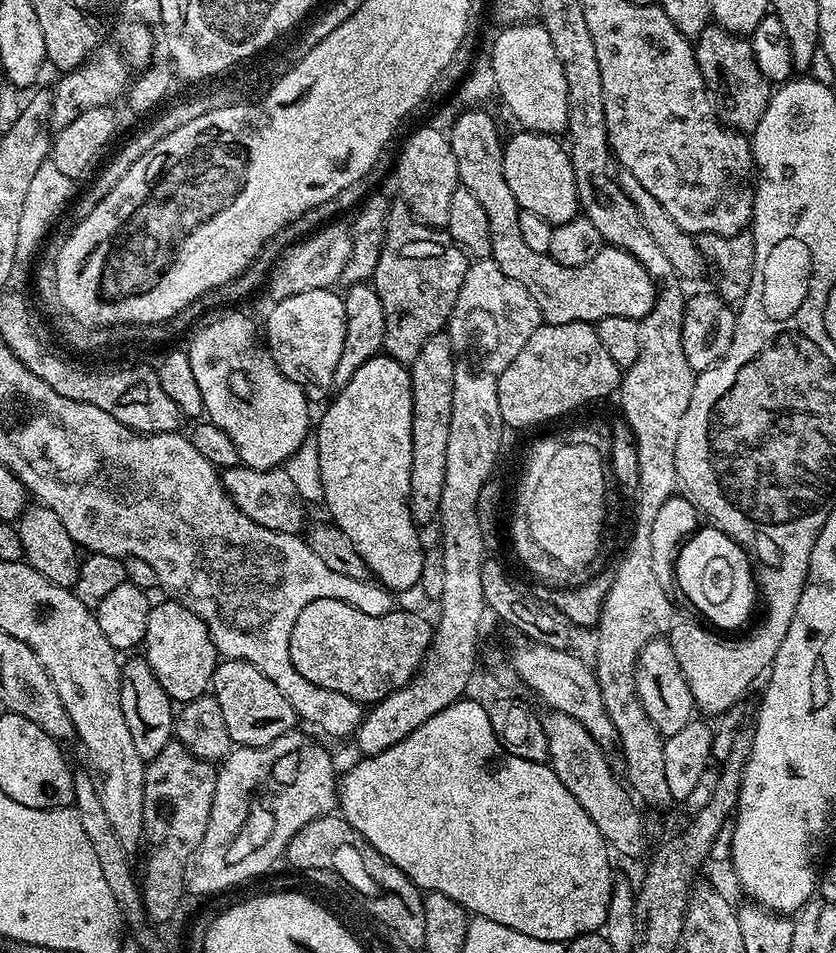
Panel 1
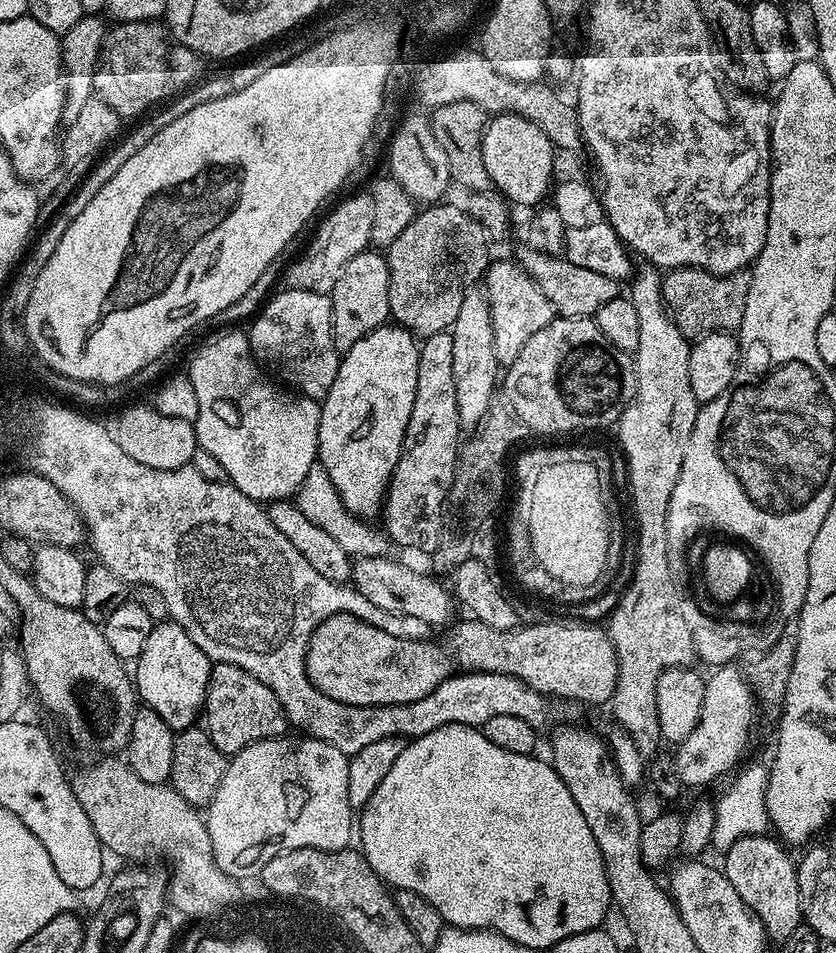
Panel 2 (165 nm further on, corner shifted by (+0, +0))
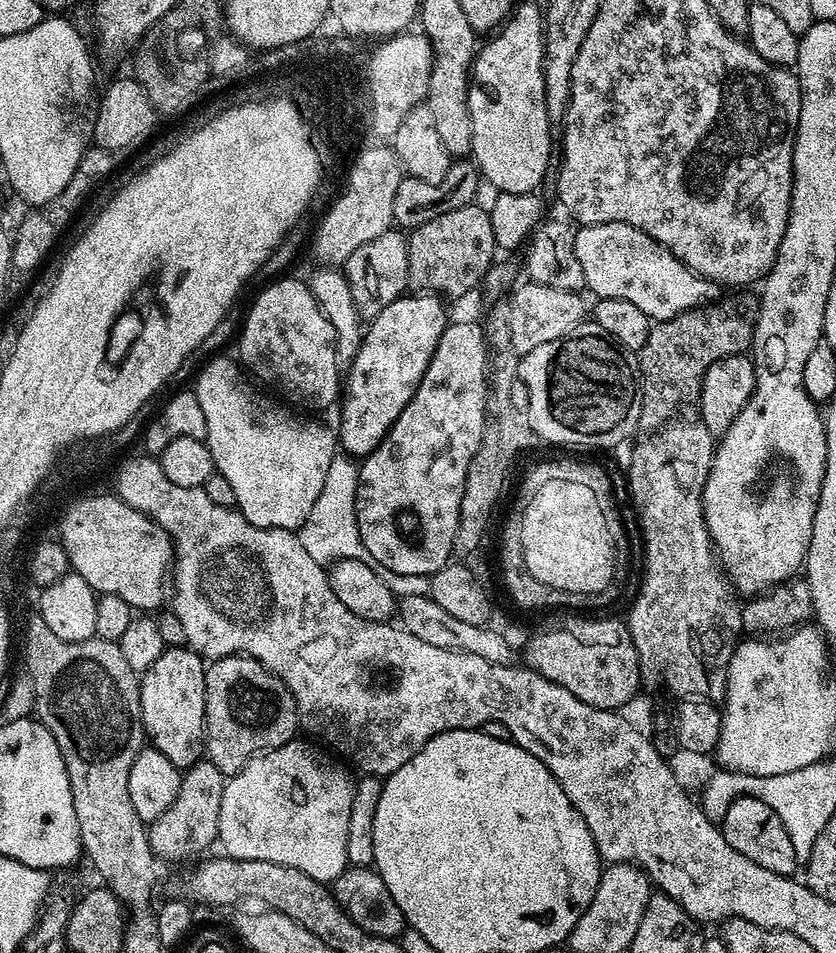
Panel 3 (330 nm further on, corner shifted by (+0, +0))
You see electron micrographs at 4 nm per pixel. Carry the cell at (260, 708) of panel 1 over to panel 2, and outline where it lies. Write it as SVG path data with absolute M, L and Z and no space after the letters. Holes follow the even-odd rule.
M218 663L212 665L208 693L202 709L202 724L216 749L225 754L241 752L259 740L279 738L290 728L288 716L270 686L238 666Z

